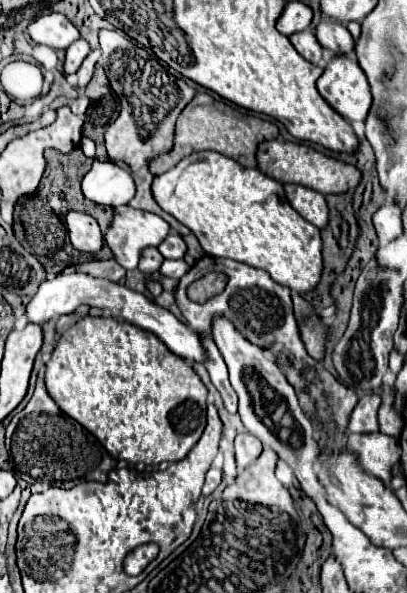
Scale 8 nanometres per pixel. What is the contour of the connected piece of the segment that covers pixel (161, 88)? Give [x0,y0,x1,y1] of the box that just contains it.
[99,29,197,235]

